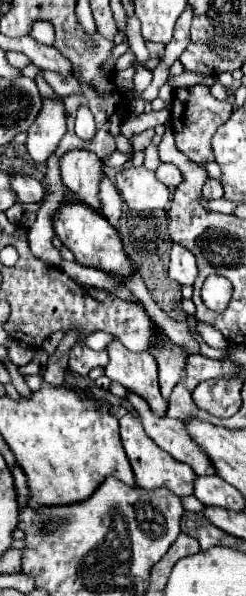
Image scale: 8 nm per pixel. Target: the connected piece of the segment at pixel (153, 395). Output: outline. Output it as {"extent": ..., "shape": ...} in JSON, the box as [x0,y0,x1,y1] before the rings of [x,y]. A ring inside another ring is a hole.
{"extent":[106,339,166,415],"shape":[[[118,339],[106,347],[110,363],[106,365],[106,377],[122,383],[128,391],[144,397],[156,415],[166,415],[166,401],[158,389],[158,367],[150,355],[132,355]]]}

